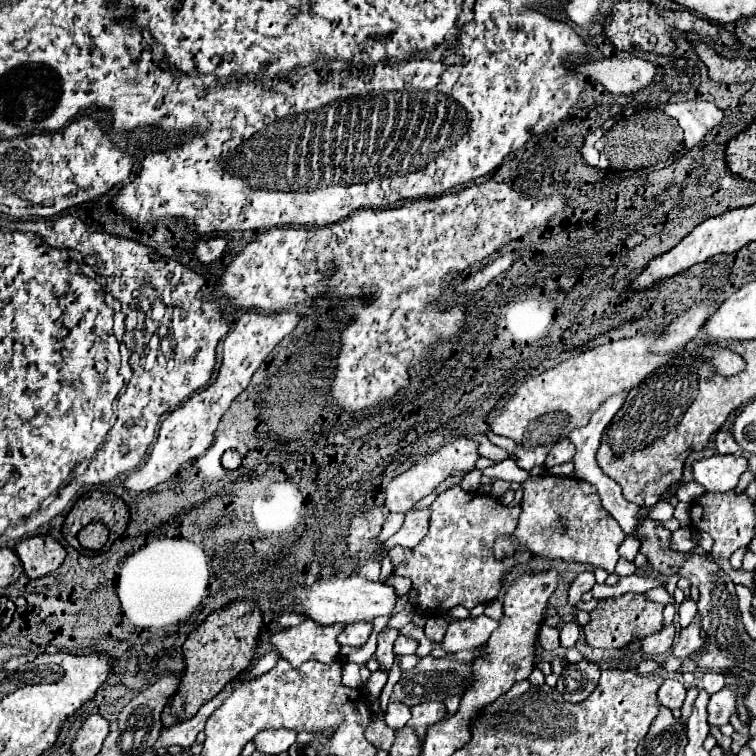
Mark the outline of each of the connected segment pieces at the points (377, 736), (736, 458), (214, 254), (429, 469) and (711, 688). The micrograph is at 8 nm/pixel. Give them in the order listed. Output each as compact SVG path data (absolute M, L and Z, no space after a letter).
M374 717L374 719L368 723L364 737L366 737L374 747L388 751L388 749L392 747L392 743L394 743L394 729L382 725L382 719L380 719L380 717Z
M712 455L708 459L692 463L694 481L700 483L706 491L724 493L732 491L738 485L740 475L746 471L748 461L740 455Z
M204 237L204 239L198 239L194 243L192 251L202 263L212 263L220 257L220 253L224 251L224 245L226 245L224 237L210 237L210 239Z
M466 437L454 439L452 443L448 443L446 447L442 447L436 453L430 453L426 457L422 457L416 465L412 465L408 471L400 473L398 477L394 477L388 487L386 487L386 499L384 505L388 507L388 511L398 511L398 513L406 513L408 509L412 509L420 499L424 499L426 495L430 495L446 477L450 477L456 471L472 471L474 463L478 459L476 453L478 445L470 443Z
M706 673L702 677L702 685L704 685L704 691L708 695L714 695L714 691L720 691L724 687L724 675L720 675L720 673L714 673L714 675Z

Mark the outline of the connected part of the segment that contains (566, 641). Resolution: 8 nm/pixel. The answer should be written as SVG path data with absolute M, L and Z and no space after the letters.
M574 621L566 623L560 629L560 645L562 647L574 647L574 643L578 641L578 635L580 635L580 627Z

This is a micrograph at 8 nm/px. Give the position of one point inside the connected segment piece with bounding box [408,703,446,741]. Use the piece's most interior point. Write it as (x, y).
(425, 714)

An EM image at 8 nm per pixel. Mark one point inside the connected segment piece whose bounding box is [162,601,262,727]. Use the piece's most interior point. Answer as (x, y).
(220, 649)

